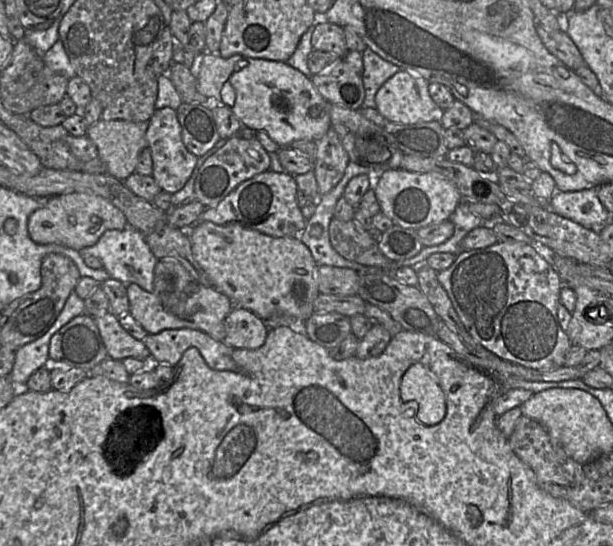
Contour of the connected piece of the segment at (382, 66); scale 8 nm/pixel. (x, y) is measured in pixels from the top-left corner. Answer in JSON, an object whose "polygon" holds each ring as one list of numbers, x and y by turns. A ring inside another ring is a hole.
{"polygon":[[369,47,362,52,363,58,363,84,365,99,362,107,376,108,375,96,383,83,397,73,401,68,382,59]]}

